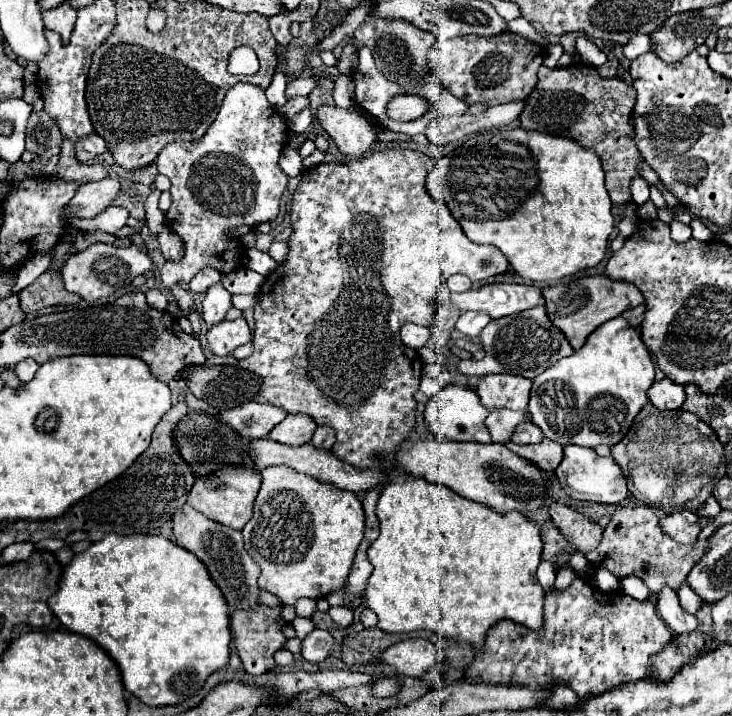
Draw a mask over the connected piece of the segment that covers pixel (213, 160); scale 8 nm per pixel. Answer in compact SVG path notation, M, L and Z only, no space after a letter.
M236 84L228 90L222 108L212 122L210 130L196 142L172 142L162 148L156 158L158 172L168 176L172 182L172 206L166 212L170 230L174 230L184 242L184 254L180 260L168 260L160 270L162 286L170 292L176 284L188 284L202 268L210 266L222 274L236 272L243 266L244 248L240 238L228 234L242 224L270 222L280 212L280 198L286 190L288 176L278 166L278 156L286 144L286 126L282 116L264 96L264 90L254 84Z

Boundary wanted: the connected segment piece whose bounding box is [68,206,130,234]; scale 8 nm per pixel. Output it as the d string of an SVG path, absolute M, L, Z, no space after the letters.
M108 206L104 212L100 212L96 218L92 220L70 220L68 224L80 228L82 232L86 230L104 230L110 234L116 234L122 226L126 226L128 220L128 210L120 208L120 206Z

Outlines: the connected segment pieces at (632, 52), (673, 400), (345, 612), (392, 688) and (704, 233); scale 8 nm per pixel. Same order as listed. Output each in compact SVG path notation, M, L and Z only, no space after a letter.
M636 34L636 36L624 46L624 56L630 58L630 60L634 60L634 58L638 58L638 56L644 54L644 52L654 52L652 48L654 48L654 44L652 44L650 36Z
M668 378L654 382L648 394L650 402L660 410L678 410L686 400L686 388Z
M331 606L328 613L336 624L340 624L342 628L348 628L348 626L352 624L351 608L344 606Z
M378 678L374 684L376 696L394 696L398 692L398 682L394 678Z
M692 220L692 236L696 240L710 240L712 238L712 230L702 222L702 220Z

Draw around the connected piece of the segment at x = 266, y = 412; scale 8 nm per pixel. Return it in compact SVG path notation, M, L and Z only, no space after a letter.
M246 402L232 410L226 410L220 420L232 430L240 432L240 436L254 440L266 436L284 418L286 412L282 408L264 402Z

